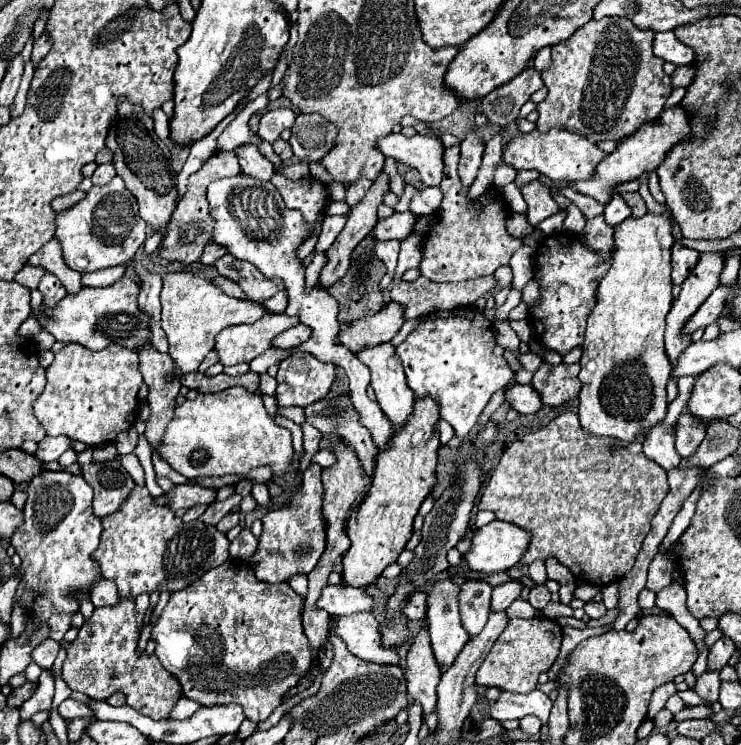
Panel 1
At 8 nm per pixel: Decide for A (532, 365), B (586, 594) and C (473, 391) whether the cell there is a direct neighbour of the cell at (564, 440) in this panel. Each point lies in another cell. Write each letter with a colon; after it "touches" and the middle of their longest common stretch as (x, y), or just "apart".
A: apart
B: touches (590, 584)
C: apart

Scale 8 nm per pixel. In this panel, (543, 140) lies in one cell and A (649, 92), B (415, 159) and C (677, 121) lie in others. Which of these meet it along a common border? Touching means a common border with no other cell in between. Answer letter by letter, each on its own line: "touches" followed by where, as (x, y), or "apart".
A: touches (568, 130)
B: apart
C: touches (594, 173)

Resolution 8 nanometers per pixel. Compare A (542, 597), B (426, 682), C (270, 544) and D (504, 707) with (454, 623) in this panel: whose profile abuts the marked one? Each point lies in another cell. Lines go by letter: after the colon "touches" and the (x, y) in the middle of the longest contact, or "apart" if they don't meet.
A: apart
B: touches (431, 646)
C: apart
D: apart

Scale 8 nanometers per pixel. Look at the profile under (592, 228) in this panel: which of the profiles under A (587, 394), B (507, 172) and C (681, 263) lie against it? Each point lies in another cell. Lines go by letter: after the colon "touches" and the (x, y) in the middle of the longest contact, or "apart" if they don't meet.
A: touches (613, 237)
B: apart
C: apart

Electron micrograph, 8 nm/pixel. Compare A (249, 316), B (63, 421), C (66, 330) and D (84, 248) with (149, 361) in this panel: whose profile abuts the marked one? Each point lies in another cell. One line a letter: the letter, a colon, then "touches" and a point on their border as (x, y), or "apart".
A: touches (175, 364)
B: touches (138, 368)
C: touches (143, 346)
D: apart

